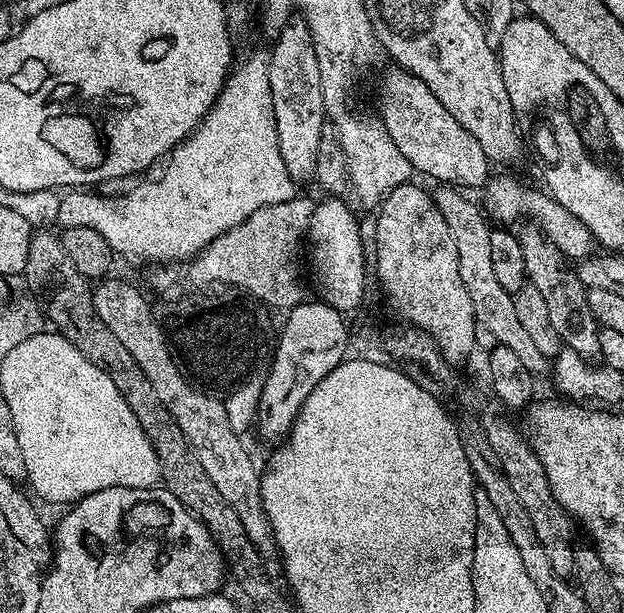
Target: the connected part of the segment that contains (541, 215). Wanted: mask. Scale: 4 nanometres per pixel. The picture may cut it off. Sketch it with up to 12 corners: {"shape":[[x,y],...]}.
{"shape":[[507,174],[486,183],[482,205],[496,223],[527,218],[568,260],[597,243],[550,193]]}

